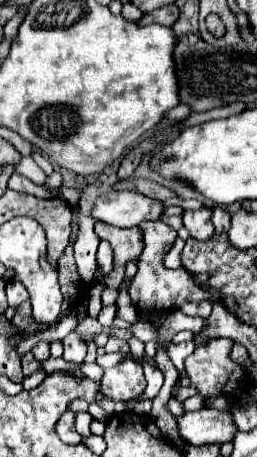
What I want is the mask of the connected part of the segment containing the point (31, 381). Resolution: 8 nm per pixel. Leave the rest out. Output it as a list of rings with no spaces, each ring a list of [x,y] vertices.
[[[40,369],[38,373],[34,371],[32,375],[24,377],[24,381],[22,381],[22,387],[24,387],[24,389],[34,389],[34,387],[38,387],[38,385],[44,381],[44,377],[46,377],[46,375],[48,375],[48,373],[46,373],[46,371],[42,371],[42,369]]]

